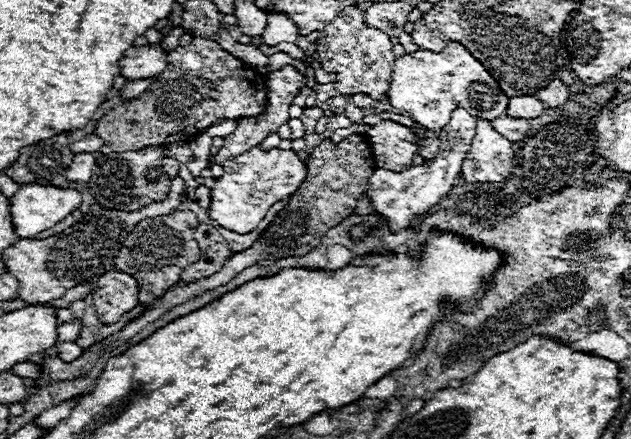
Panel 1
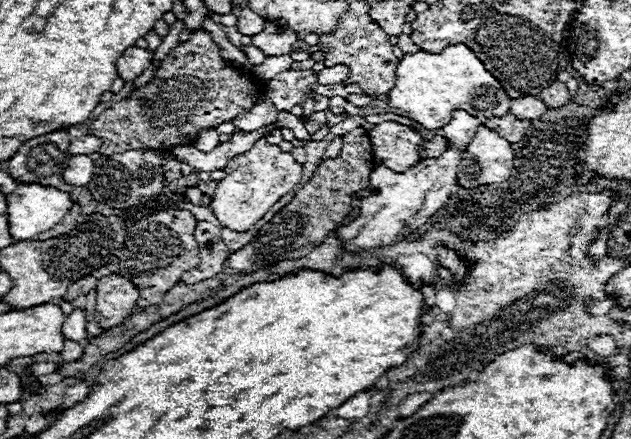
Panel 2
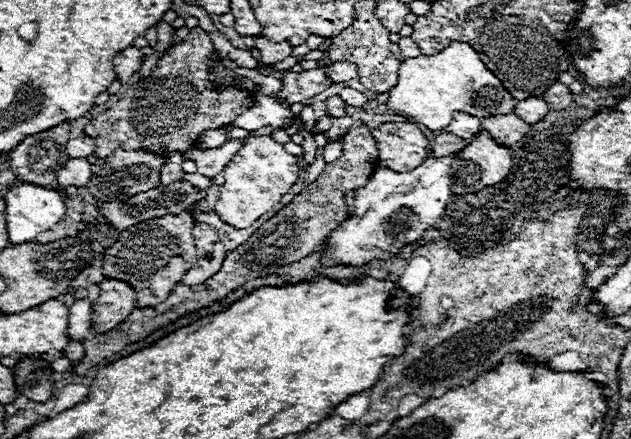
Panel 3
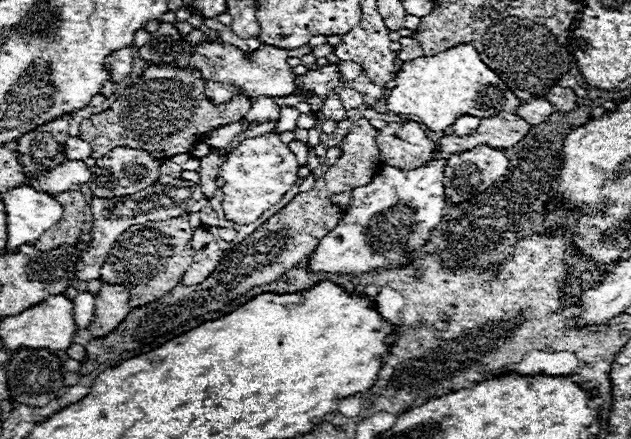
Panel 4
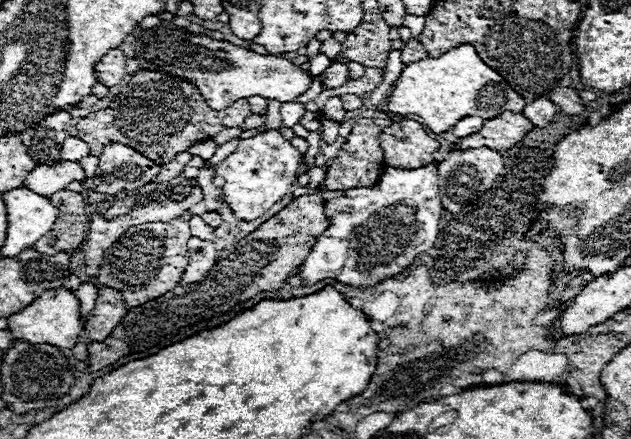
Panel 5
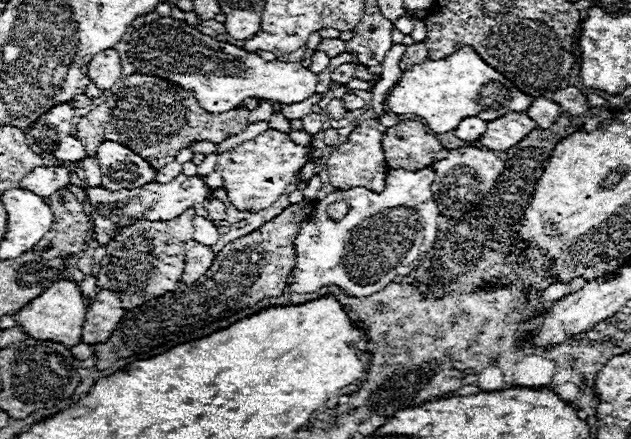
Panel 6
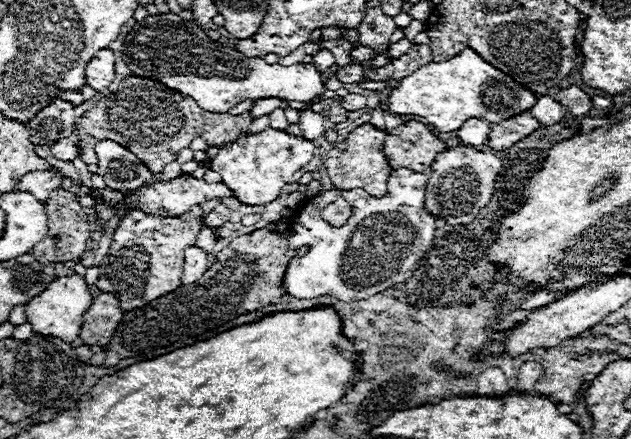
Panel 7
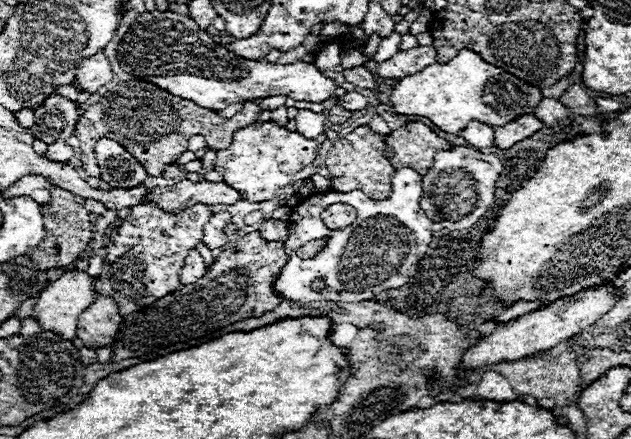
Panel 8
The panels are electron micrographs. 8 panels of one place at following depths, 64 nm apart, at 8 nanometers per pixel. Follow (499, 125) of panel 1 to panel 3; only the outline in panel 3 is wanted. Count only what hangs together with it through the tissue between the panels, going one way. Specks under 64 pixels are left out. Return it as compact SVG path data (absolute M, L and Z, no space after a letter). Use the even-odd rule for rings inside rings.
M504 114L504 116L490 116L482 118L482 128L494 134L494 138L504 144L512 146L520 142L520 138L530 130L530 124L520 120L516 114Z

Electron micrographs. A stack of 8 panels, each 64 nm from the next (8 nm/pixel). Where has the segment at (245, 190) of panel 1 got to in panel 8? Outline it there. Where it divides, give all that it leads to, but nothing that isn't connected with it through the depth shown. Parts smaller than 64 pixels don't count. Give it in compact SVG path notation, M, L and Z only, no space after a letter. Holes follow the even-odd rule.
M266 122L262 126L252 124L244 130L238 130L234 134L232 146L216 152L214 170L224 178L228 186L240 192L242 200L264 202L264 200L272 200L282 186L292 184L292 176L304 166L312 164L314 158L316 158L314 140L304 138L298 132L290 132L272 122Z

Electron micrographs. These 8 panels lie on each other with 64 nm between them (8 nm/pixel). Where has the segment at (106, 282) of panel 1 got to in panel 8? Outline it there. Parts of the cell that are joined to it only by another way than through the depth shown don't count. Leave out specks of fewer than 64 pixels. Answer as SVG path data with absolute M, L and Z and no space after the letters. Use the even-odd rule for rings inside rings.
M98 296L78 320L78 338L88 348L104 348L114 342L114 334L120 328L122 316L116 300L110 296Z

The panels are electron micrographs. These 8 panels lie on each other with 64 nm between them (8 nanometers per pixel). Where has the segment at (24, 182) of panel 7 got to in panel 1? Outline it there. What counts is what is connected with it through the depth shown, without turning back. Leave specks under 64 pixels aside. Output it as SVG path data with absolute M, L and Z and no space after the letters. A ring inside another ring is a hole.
M90 152L76 154L72 164L66 168L66 178L74 182L88 182L92 176L92 168L96 166L96 158Z

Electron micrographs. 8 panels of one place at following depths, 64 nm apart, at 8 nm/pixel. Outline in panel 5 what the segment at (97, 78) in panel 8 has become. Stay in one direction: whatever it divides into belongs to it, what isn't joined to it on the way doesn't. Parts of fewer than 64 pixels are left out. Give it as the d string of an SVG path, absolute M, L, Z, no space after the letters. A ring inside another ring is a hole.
M108 50L96 64L96 76L104 86L116 86L126 76L126 54L120 50Z

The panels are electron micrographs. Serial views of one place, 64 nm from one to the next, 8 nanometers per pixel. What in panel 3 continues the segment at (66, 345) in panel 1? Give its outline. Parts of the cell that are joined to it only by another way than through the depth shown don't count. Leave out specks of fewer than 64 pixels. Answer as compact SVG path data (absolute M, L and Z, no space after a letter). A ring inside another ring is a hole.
M70 340L68 346L66 346L66 350L64 350L62 354L64 354L68 360L78 362L78 360L84 356L84 346L82 346L82 342L74 342L74 340Z

